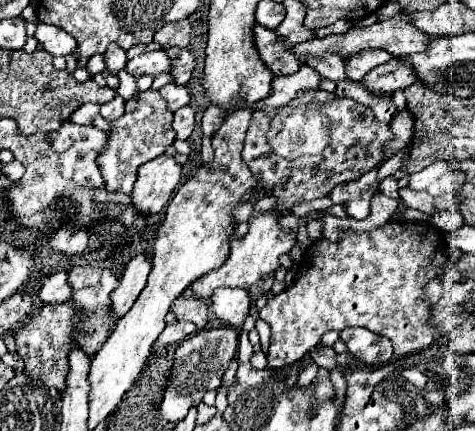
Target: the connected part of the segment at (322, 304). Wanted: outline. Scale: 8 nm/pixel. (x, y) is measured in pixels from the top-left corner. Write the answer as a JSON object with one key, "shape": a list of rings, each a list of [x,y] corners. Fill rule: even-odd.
{"shape":[[[387,222],[385,226],[379,226],[379,228],[369,230],[369,232],[341,230],[339,234],[341,234],[341,240],[337,240],[337,242],[329,242],[329,240],[325,240],[325,238],[319,238],[317,242],[313,242],[313,244],[305,250],[305,254],[303,254],[303,258],[301,258],[301,262],[299,262],[295,282],[293,282],[289,288],[285,288],[279,296],[269,298],[267,306],[259,312],[259,316],[261,316],[261,318],[269,324],[269,328],[271,328],[271,346],[269,346],[269,352],[267,352],[267,364],[269,364],[271,368],[277,368],[277,370],[279,370],[279,368],[285,368],[285,366],[295,364],[295,362],[301,360],[311,348],[315,348],[315,346],[319,344],[319,340],[321,340],[321,336],[323,336],[325,332],[329,332],[329,330],[341,332],[341,330],[351,328],[351,326],[365,326],[365,328],[369,328],[371,332],[389,338],[391,344],[393,344],[393,348],[395,348],[395,356],[399,356],[399,358],[401,358],[401,356],[409,356],[409,354],[413,354],[413,352],[419,352],[419,350],[427,348],[431,342],[435,342],[435,340],[439,338],[437,328],[433,328],[433,326],[429,326],[429,324],[425,322],[425,320],[429,318],[431,306],[427,306],[427,304],[421,300],[421,296],[423,296],[423,286],[425,286],[431,278],[439,276],[445,266],[449,266],[447,244],[445,244],[443,232],[441,232],[441,240],[439,240],[439,232],[437,232],[431,224],[425,224],[425,238],[423,238],[423,226],[421,226],[421,224],[415,224],[415,222]]]}

